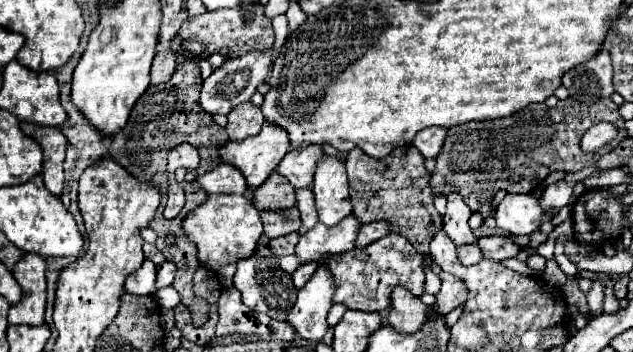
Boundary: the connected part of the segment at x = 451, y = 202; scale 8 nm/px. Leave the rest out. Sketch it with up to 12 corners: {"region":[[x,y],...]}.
{"region":[[448,194],[444,232],[456,246],[478,244],[460,194]]}

